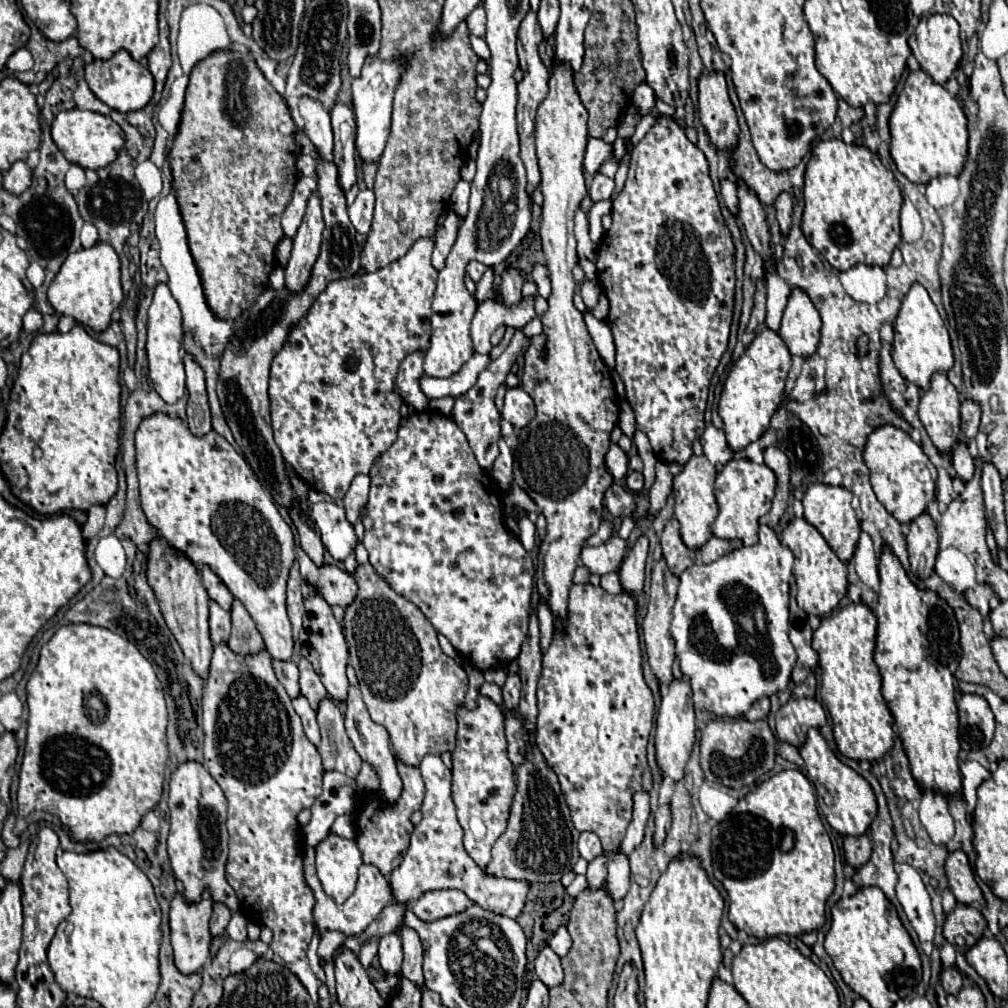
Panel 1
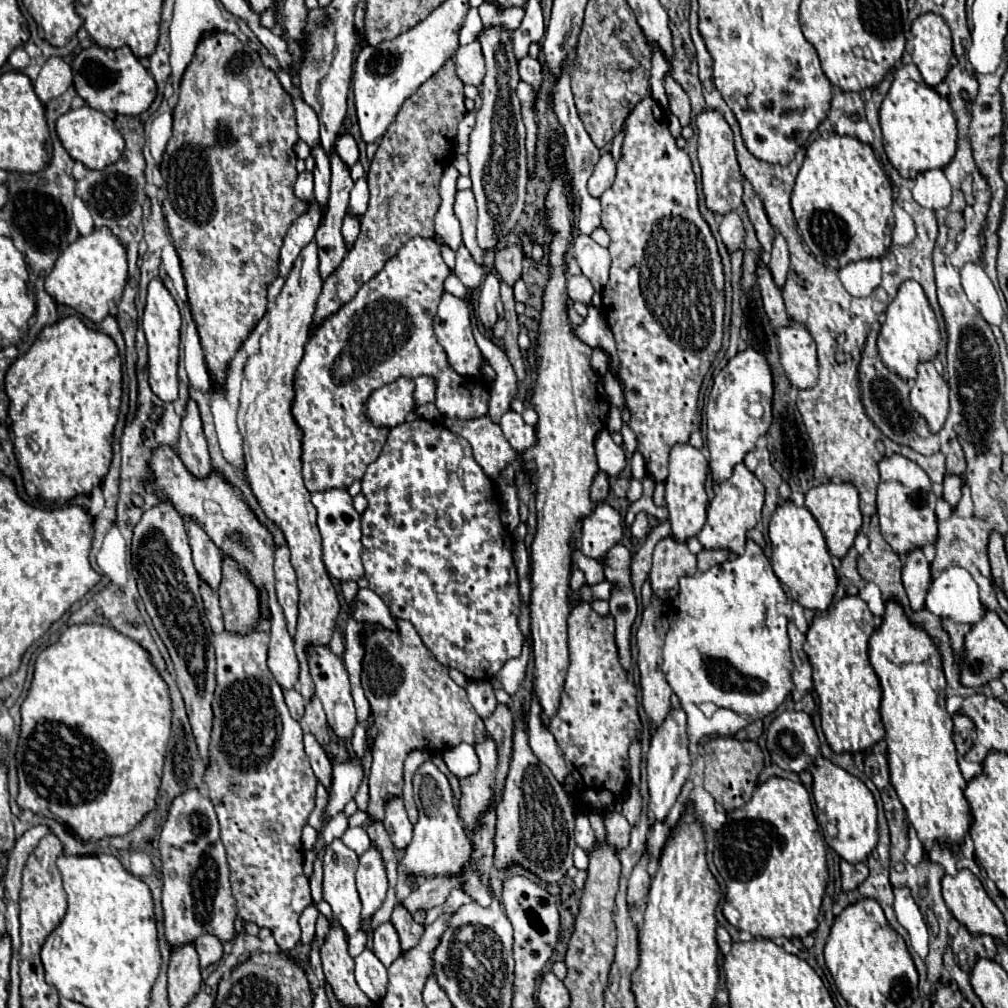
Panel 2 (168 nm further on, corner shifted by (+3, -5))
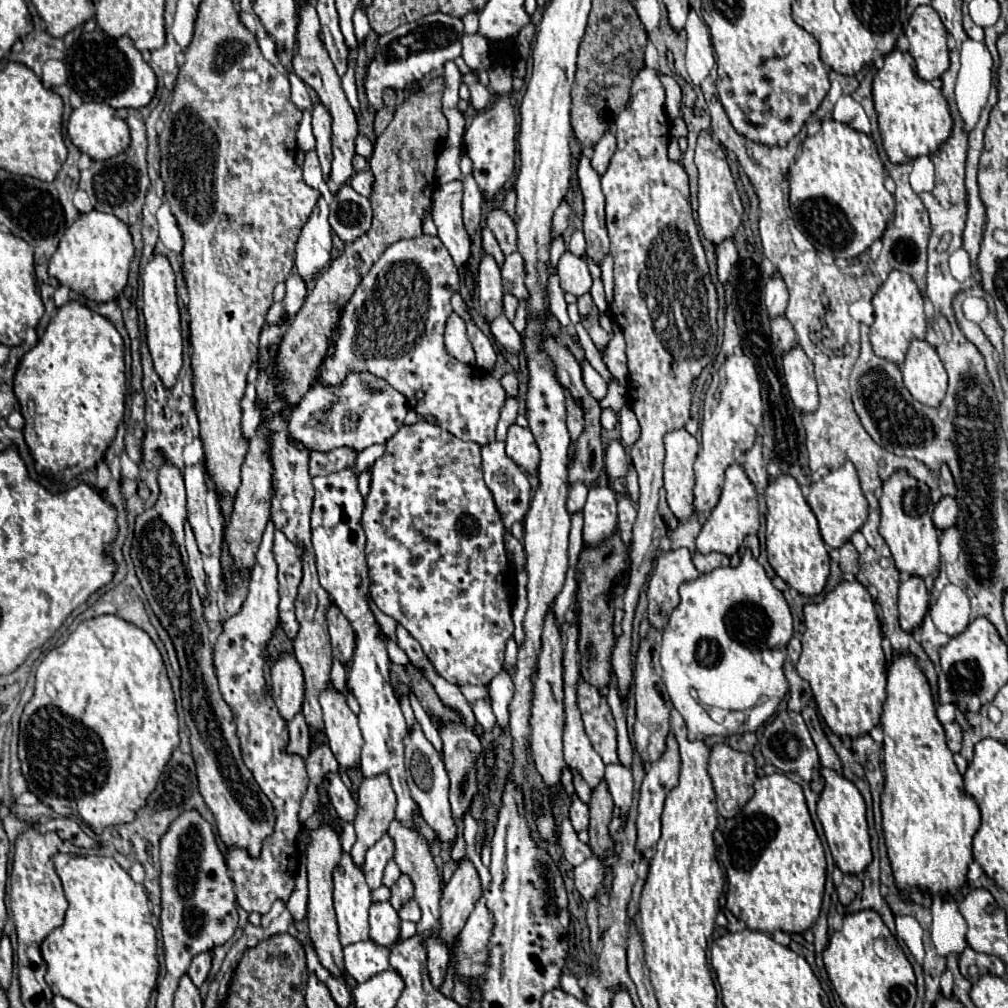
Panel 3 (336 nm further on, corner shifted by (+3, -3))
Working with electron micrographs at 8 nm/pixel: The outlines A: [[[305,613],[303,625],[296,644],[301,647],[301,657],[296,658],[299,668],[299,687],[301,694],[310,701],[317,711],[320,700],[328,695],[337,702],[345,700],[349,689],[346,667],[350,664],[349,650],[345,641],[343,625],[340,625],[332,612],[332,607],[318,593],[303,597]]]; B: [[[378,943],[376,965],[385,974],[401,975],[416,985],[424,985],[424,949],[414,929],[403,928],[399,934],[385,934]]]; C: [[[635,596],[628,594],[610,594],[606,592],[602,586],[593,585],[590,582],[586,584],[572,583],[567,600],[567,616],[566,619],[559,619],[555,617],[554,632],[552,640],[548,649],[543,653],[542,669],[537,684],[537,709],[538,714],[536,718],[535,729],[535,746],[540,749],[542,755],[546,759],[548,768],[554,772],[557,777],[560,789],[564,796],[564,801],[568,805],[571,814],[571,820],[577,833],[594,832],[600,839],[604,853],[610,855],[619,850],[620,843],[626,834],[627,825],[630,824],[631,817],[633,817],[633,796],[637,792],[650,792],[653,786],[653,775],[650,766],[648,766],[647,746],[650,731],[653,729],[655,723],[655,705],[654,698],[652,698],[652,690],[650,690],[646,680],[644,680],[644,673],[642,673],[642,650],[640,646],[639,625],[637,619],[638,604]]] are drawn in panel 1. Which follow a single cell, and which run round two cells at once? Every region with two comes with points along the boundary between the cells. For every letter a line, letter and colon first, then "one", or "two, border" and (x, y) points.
A: two, border (301, 657), (305, 657), (310, 662), (321, 679), (327, 694)
B: two, border (399, 934), (398, 938), (402, 945), (402, 963), (399, 974)
C: one

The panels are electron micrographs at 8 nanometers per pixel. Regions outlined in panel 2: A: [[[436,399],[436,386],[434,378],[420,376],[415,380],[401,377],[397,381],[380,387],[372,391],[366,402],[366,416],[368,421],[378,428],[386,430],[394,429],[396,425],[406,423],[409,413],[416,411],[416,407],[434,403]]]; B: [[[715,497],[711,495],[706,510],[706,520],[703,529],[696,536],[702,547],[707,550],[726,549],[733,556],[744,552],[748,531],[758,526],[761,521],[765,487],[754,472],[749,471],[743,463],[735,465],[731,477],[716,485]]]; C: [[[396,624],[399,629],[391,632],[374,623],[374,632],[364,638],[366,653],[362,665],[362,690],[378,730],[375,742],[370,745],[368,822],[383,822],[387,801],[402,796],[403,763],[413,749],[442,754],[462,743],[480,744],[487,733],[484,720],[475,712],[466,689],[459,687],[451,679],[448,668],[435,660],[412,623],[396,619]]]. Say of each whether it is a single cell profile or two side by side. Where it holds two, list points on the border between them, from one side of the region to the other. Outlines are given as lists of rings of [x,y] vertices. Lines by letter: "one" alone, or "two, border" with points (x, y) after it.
A: two, border (413, 380), (412, 397), (415, 408)
B: one
C: one

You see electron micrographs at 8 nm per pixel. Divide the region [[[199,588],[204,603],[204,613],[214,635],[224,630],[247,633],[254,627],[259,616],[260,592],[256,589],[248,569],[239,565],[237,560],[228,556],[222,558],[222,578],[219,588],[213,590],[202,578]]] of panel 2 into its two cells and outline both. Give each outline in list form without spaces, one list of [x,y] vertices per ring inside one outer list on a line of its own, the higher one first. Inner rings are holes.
[[[231,557],[222,558],[222,578],[218,594],[224,630],[247,633],[259,616],[260,592],[239,562]]]
[[[200,578],[199,588],[204,603],[204,613],[208,619],[208,624],[211,625],[213,634],[222,633],[224,631],[224,622],[216,590],[209,587],[202,578]]]

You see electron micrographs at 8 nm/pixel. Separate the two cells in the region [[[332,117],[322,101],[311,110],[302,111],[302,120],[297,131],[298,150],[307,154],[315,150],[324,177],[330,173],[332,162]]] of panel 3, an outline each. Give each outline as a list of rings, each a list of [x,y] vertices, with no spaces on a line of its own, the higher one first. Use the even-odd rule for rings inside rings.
[[[322,101],[312,106],[312,129],[316,139],[315,152],[324,177],[330,173],[332,162],[332,117]]]
[[[302,111],[302,120],[297,131],[298,150],[307,154],[316,148],[316,139],[312,129],[311,111]]]

